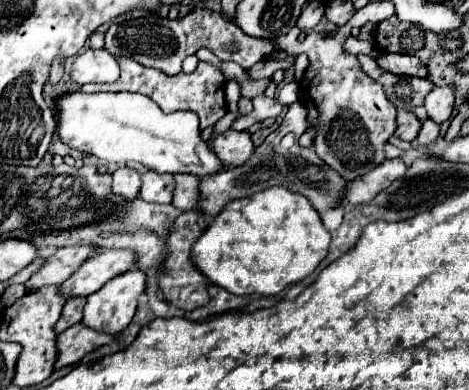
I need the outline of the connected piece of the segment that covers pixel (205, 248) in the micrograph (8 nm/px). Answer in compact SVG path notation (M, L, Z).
M273 186L262 194L254 194L244 200L230 202L224 210L212 220L208 230L192 246L192 262L198 266L206 278L226 288L232 294L264 294L272 296L282 292L286 286L296 284L310 276L316 266L326 258L330 246L330 232L322 224L314 206L302 194L290 192L285 186Z

